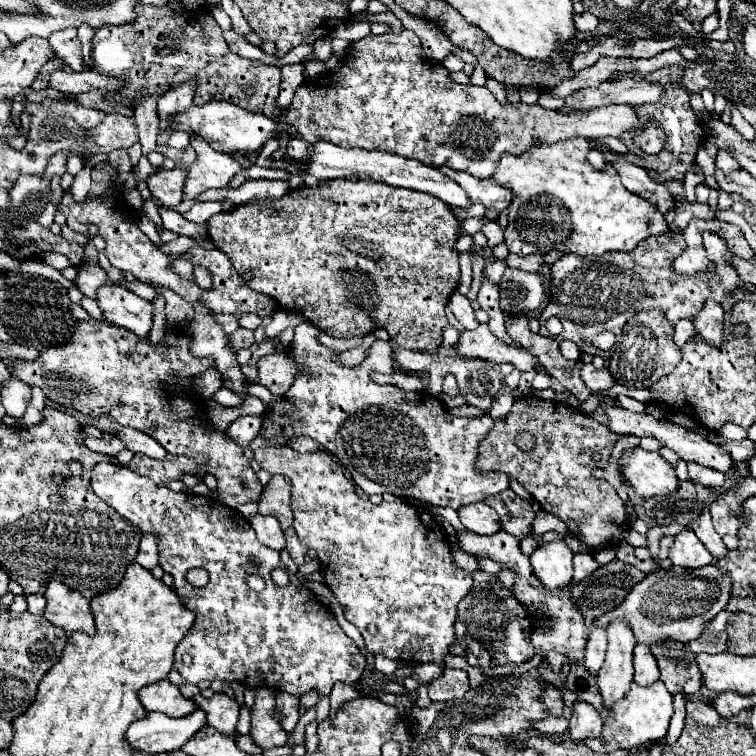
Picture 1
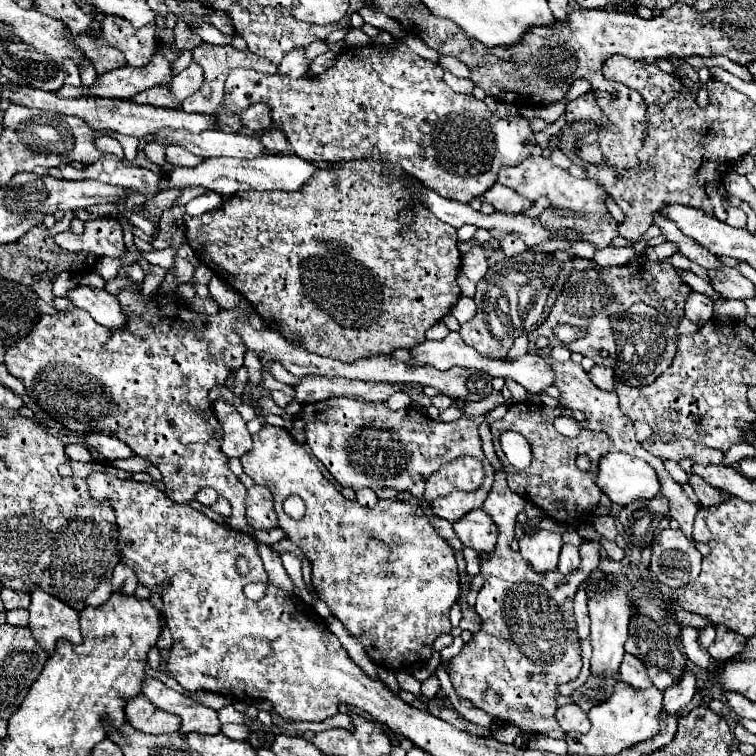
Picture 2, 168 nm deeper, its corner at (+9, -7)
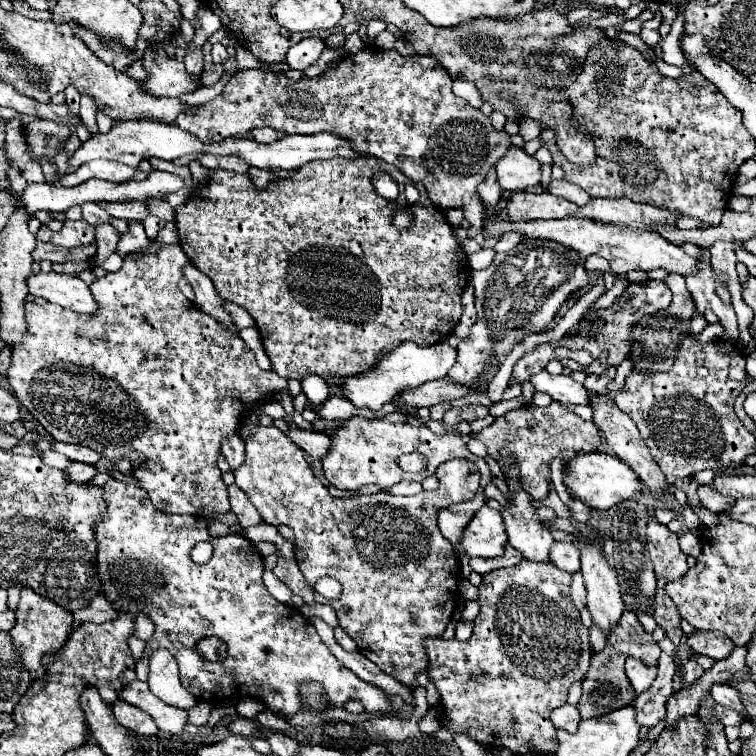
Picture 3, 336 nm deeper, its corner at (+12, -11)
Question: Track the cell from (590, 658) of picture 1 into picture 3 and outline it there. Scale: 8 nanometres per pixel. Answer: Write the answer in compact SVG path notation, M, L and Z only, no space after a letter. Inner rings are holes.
M578 572L572 574L572 586L570 586L570 590L572 590L574 604L578 606L578 610L582 610L586 606L586 588L584 588L584 578Z

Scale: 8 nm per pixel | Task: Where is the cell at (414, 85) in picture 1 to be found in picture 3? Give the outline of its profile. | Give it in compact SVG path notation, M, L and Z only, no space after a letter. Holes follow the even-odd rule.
M366 46L356 54L344 56L336 66L318 78L300 78L298 82L288 82L282 86L282 76L264 70L240 70L224 86L224 92L212 102L198 108L196 114L180 114L176 126L184 132L200 136L204 144L220 142L228 136L244 136L254 128L274 128L282 134L316 134L316 132L336 132L352 146L356 152L366 152L368 156L386 160L402 170L414 182L422 182L430 200L440 208L462 208L464 218L470 222L468 238L474 238L482 230L482 204L478 194L478 184L486 178L488 170L508 152L510 136L508 132L498 132L492 128L490 118L480 110L472 108L466 100L460 100L452 92L452 78L448 70L434 56L414 54L410 58L400 56L394 48L382 50L378 46Z

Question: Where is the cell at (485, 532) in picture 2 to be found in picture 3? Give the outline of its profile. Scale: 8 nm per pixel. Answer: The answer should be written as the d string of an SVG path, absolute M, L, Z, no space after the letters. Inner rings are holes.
M482 506L472 522L466 526L462 536L462 548L468 556L498 558L504 554L508 536L504 532L504 522L498 510Z

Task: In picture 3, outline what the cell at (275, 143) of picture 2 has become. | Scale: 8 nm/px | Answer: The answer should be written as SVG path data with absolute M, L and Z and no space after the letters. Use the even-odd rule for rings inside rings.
M254 128L250 134L252 134L252 140L260 144L270 144L272 140L278 140L278 132L272 128Z

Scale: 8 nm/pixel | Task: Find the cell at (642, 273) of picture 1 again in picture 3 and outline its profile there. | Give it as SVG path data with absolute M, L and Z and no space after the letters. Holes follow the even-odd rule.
M644 282L644 284L630 284L618 298L616 302L606 308L606 310L598 310L596 314L590 312L590 318L596 316L596 322L604 322L604 328L600 328L596 332L596 336L564 336L560 340L560 346L568 348L568 350L588 350L592 356L594 356L594 364L584 368L586 374L602 374L604 372L604 364L598 362L598 356L600 352L606 348L608 350L608 362L606 366L614 366L614 364L620 364L624 358L626 358L626 350L628 350L628 344L632 344L632 332L628 332L626 328L634 328L636 324L640 324L640 320L648 314L654 314L658 310L664 310L668 308L672 302L672 292L670 288L664 284L664 282Z

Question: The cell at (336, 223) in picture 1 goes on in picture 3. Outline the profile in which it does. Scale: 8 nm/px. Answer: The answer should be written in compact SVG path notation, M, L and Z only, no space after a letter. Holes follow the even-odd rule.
M332 158L332 160L314 160L304 164L302 168L296 170L296 174L288 180L276 180L276 184L272 184L272 188L266 188L264 192L260 192L258 188L252 188L252 180L248 180L248 174L236 174L232 170L208 170L208 178L202 184L202 188L194 190L192 196L176 208L176 230L180 236L180 246L184 250L184 254L188 256L188 260L192 264L196 264L196 268L206 274L212 282L214 288L218 292L220 298L234 302L238 306L242 306L256 322L256 328L260 332L260 340L262 346L266 350L266 356L270 358L272 370L282 376L282 378L296 378L302 380L308 374L318 374L324 380L334 378L334 376L354 376L360 372L366 372L368 368L372 368L376 364L376 356L384 350L392 350L398 344L402 344L404 340L412 340L420 346L432 346L438 344L440 338L446 340L456 324L460 322L462 316L462 302L460 296L470 280L470 266L468 266L468 256L466 252L460 248L460 244L454 238L454 230L448 224L448 220L444 220L444 210L436 208L436 204L432 204L428 200L426 188L422 184L414 186L420 190L420 200L416 204L408 204L404 198L404 186L412 182L408 180L408 176L404 176L396 166L376 160L376 158L364 158L364 160L346 160L346 158ZM378 172L386 172L390 174L396 182L402 182L400 186L400 194L396 200L386 200L382 198L374 186L372 186L372 178ZM402 208L410 208L412 210L412 226L406 230L400 230L392 224L392 218L396 214L396 210Z

